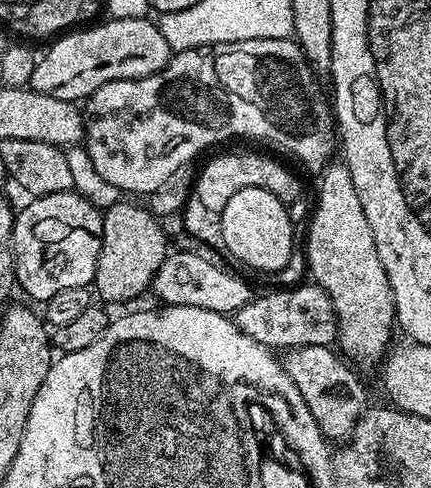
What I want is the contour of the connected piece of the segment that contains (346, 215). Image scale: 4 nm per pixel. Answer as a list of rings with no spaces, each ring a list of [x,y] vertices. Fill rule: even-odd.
[[[332,162],[322,169],[319,180],[319,197],[315,200],[315,213],[307,228],[307,264],[311,267],[310,279],[326,290],[333,302],[335,321],[339,323],[337,348],[352,365],[378,365],[392,347],[391,327],[396,327],[395,295],[391,293],[389,278],[381,258],[377,258],[377,242],[373,242],[373,230],[369,230],[369,218],[361,210],[361,198],[353,186],[346,163]]]

